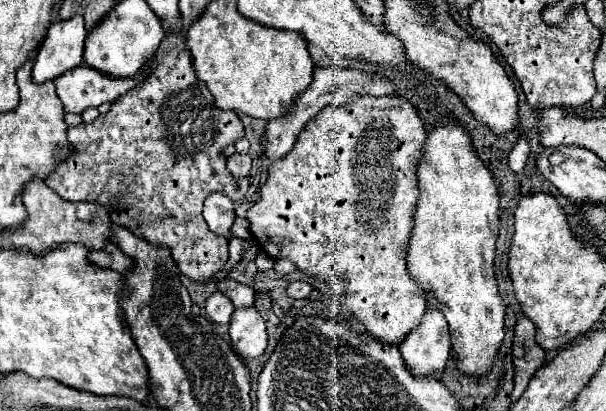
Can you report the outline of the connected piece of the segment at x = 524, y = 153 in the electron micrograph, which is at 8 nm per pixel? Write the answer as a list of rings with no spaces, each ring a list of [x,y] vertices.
[[[520,138],[520,140],[516,142],[516,146],[512,148],[510,156],[508,156],[508,166],[510,166],[514,172],[522,172],[524,166],[526,166],[526,160],[528,160],[528,152],[530,152],[528,138]]]

